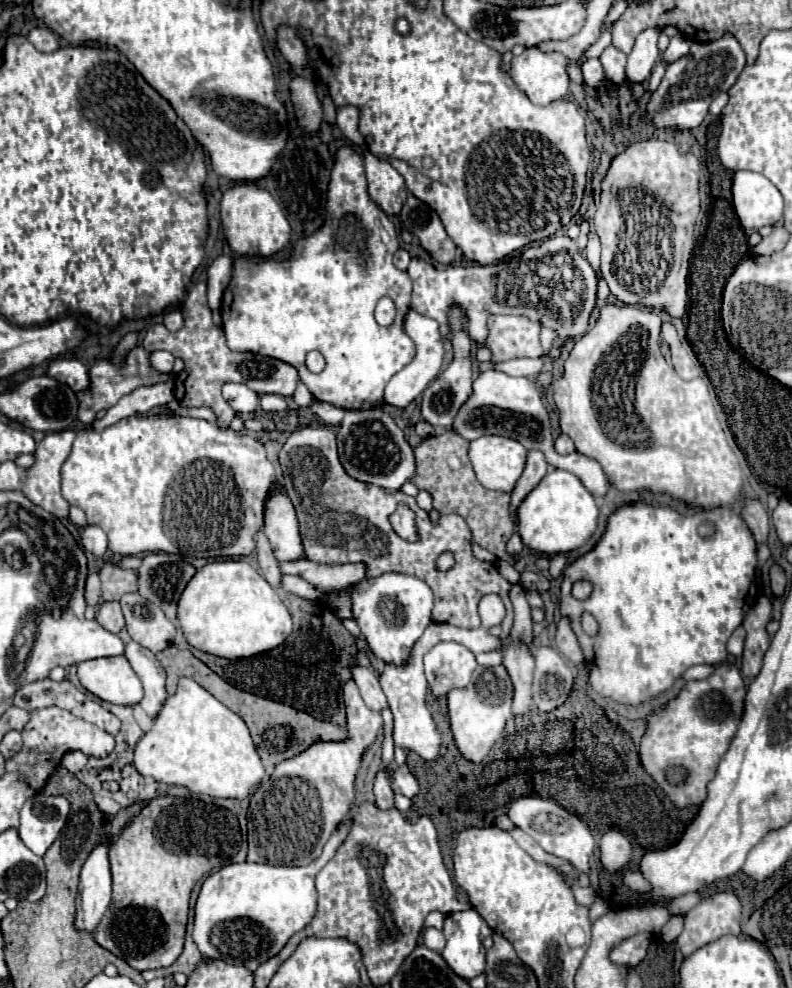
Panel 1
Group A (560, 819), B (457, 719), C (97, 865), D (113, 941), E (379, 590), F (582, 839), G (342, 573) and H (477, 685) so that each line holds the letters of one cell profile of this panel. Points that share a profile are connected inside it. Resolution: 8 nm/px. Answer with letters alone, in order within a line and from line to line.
A F
B H
C
D
E
G

